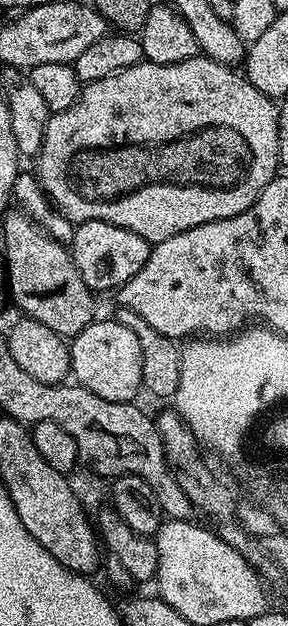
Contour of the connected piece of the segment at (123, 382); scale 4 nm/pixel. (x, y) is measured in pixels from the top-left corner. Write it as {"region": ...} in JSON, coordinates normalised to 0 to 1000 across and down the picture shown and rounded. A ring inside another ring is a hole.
{"region":[[[403,508],[347,510],[309,516],[302,526],[288,526],[288,532],[250,537],[236,550],[250,604],[267,604],[257,607],[316,628],[330,628],[330,634],[358,634],[358,641],[465,642],[479,636],[472,631],[493,629],[497,625],[497,564],[483,558],[483,538],[469,538],[469,532],[455,532],[441,519],[406,514]]]}

